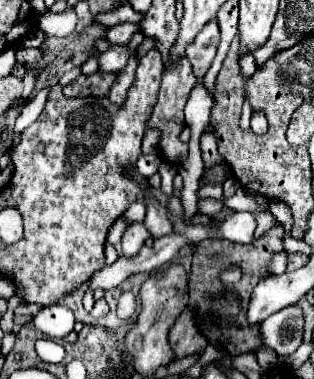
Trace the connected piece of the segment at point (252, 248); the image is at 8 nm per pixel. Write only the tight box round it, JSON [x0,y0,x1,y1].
[187,225,285,355]

